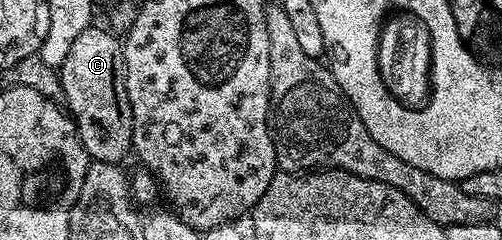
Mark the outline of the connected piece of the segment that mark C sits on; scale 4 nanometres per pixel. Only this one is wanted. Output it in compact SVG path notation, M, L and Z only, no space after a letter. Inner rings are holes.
M100 25L83 29L71 45L59 74L64 106L77 126L77 136L90 160L124 164L124 159L133 151L133 114L127 101L122 40L104 31Z

